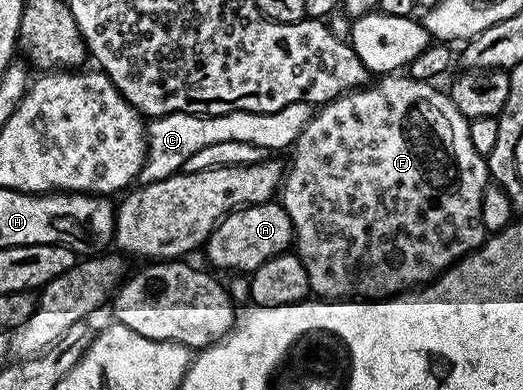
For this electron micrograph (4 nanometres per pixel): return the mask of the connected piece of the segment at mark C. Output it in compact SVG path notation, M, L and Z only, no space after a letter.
M307 103L286 105L276 113L246 113L235 111L225 115L191 115L190 113L170 113L157 115L147 124L146 138L148 154L144 156L144 168L139 178L144 183L162 181L166 177L184 170L186 161L198 153L198 149L206 149L206 145L222 145L222 141L242 141L250 145L263 147L265 152L276 153L276 150L291 148L295 144L300 130L307 125L314 114Z

